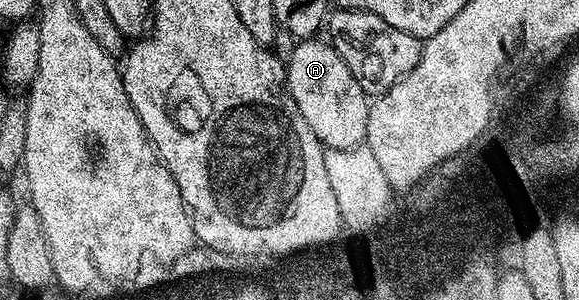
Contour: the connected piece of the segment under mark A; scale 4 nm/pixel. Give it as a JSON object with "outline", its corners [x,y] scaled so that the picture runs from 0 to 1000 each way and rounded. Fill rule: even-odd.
{"outline":[[[537,123],[511,143],[513,157],[496,190],[492,280],[516,373],[523,373],[523,400],[530,400],[556,487],[572,500],[611,500],[630,473],[639,317],[620,293],[620,267],[606,253],[606,227],[592,213],[575,150],[561,133],[547,137]]]}

